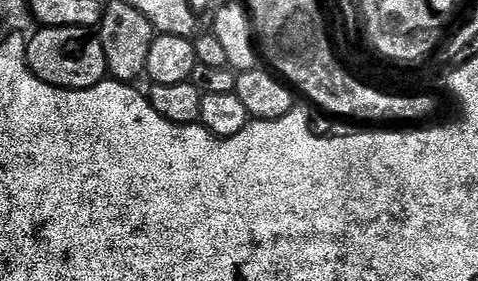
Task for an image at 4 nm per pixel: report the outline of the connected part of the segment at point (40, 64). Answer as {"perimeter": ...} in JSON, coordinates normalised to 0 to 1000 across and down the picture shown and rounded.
{"perimeter":[[[82,96],[56,139],[56,228],[67,260],[86,288],[146,324],[201,310],[203,299],[226,278],[220,174],[211,174],[205,121],[178,96]]]}

